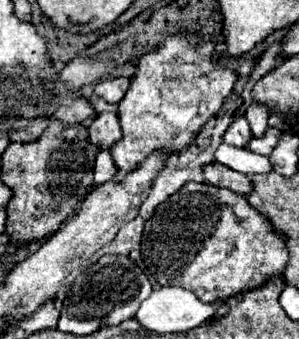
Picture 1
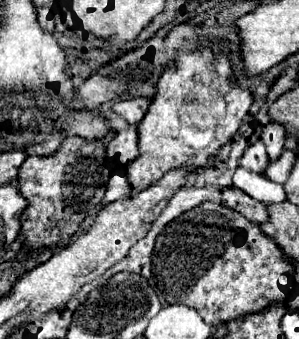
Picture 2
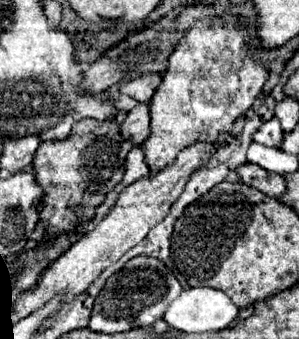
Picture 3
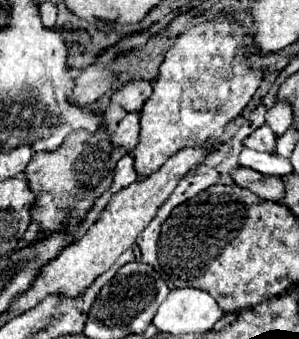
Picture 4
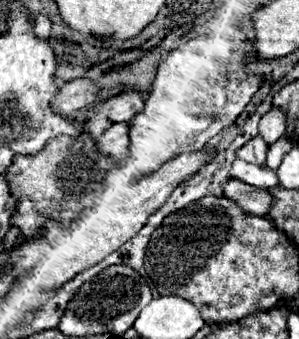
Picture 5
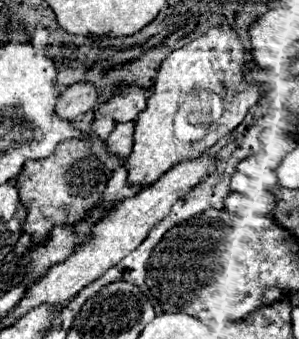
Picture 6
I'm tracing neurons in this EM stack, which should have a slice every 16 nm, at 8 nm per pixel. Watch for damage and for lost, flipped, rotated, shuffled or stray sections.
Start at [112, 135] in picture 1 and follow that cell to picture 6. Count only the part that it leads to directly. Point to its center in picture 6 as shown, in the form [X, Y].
[120, 143]

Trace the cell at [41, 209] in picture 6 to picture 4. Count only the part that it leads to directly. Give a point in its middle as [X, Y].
[68, 180]

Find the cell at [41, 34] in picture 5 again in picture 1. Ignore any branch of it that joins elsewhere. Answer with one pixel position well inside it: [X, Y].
[23, 9]

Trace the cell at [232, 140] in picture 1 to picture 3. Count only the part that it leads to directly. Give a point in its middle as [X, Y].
[270, 135]

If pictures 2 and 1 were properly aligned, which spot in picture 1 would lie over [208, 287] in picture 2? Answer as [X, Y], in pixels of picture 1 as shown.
[203, 268]

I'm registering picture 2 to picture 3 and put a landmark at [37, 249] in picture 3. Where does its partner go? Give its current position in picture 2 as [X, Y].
[16, 258]

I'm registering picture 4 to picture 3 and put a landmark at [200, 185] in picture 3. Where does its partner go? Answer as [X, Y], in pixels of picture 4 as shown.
[188, 188]

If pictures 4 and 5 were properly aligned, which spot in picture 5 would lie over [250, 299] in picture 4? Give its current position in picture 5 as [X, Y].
[236, 311]

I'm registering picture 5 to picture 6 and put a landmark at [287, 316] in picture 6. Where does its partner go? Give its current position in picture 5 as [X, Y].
[283, 324]

